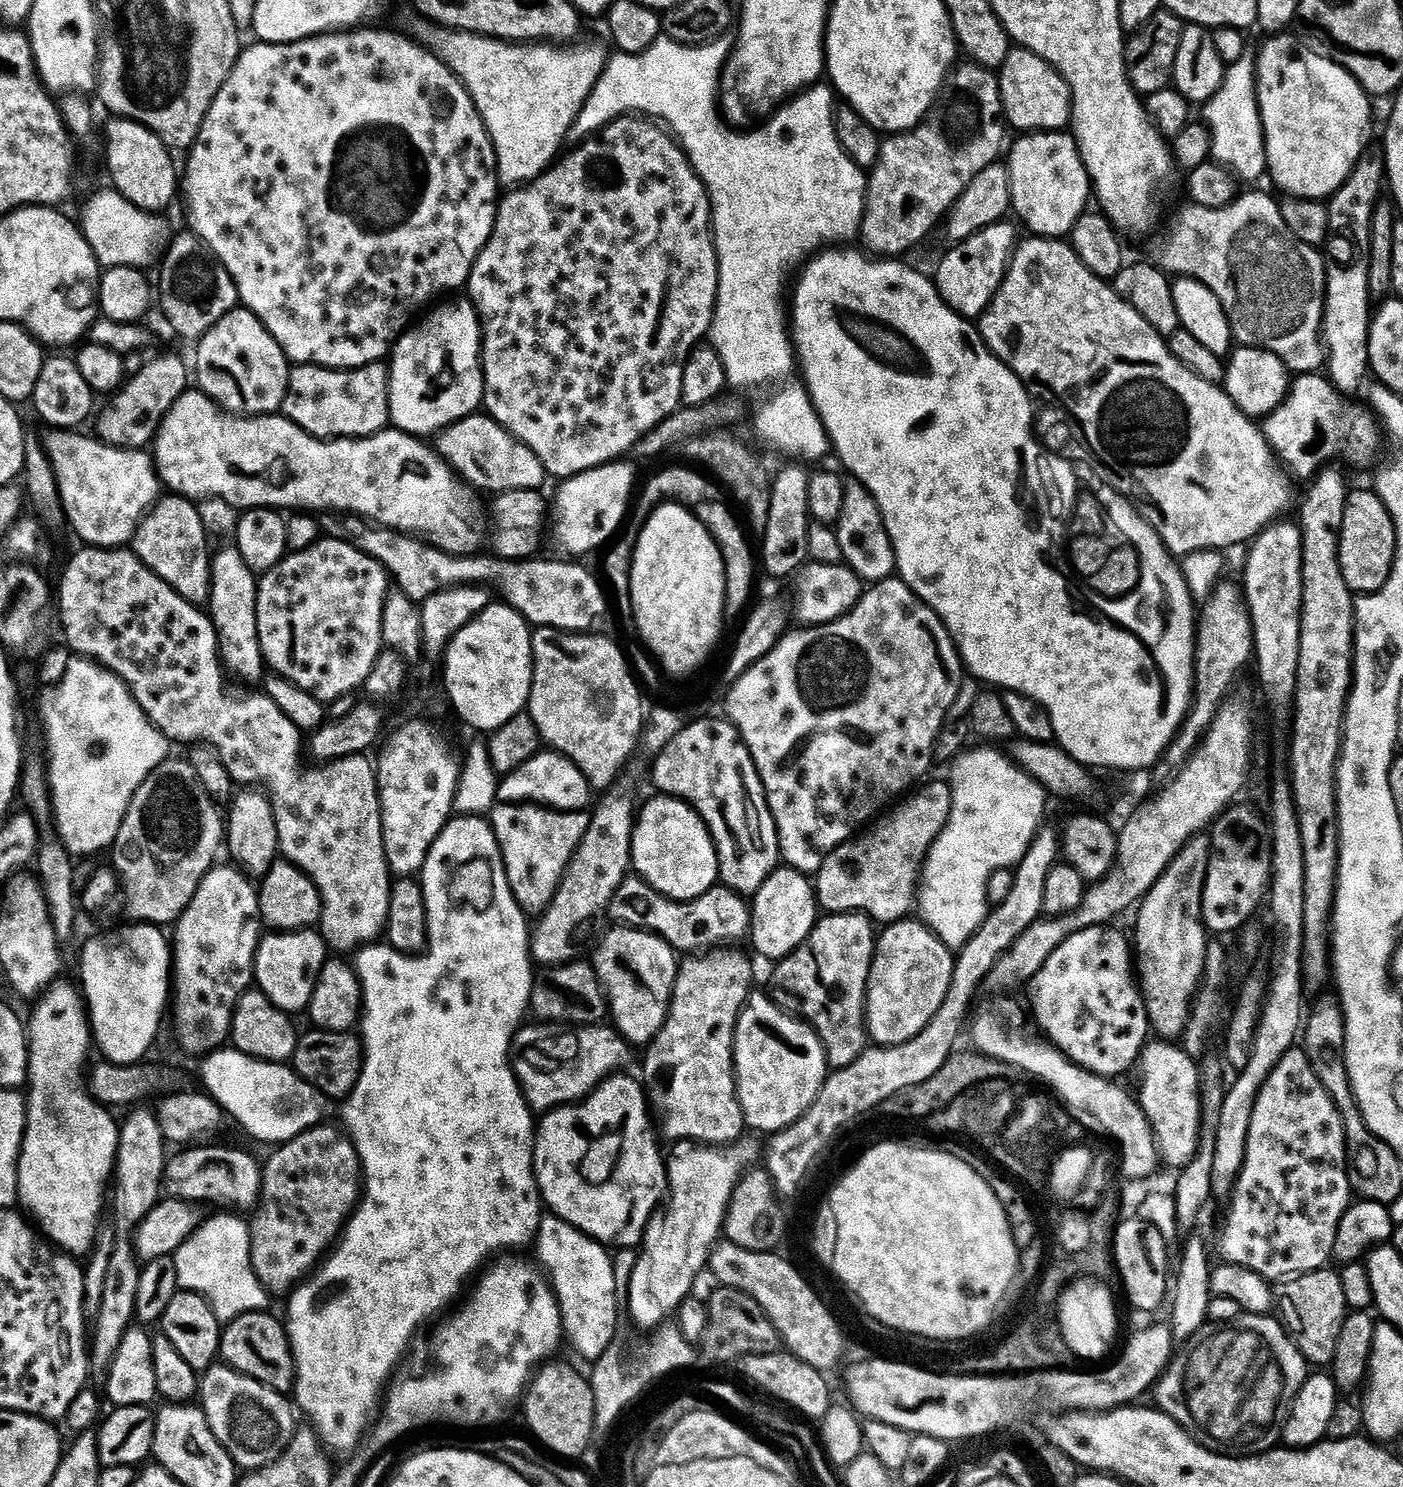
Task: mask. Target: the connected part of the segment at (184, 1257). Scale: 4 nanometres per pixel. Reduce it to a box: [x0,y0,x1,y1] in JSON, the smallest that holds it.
[175,1215,270,1326]

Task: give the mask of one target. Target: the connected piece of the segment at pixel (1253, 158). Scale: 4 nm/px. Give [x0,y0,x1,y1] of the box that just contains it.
[1201,52,1268,182]

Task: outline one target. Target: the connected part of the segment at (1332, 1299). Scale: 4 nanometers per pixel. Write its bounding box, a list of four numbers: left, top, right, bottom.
[1274,1267,1350,1366]

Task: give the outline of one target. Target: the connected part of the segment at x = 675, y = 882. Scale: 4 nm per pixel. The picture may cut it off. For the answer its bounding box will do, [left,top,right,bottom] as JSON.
[632,795,720,901]

